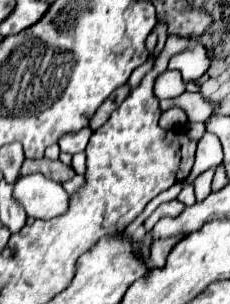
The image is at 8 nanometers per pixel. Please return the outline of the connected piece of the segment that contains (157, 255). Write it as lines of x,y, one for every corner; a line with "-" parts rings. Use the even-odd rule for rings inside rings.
180,234
178,236
173,236
173,238
163,238
163,240
155,240
151,244
151,258
149,258
149,266
151,268
163,268
165,266
165,260
169,256
169,252
172,248
180,241
183,240
185,236

